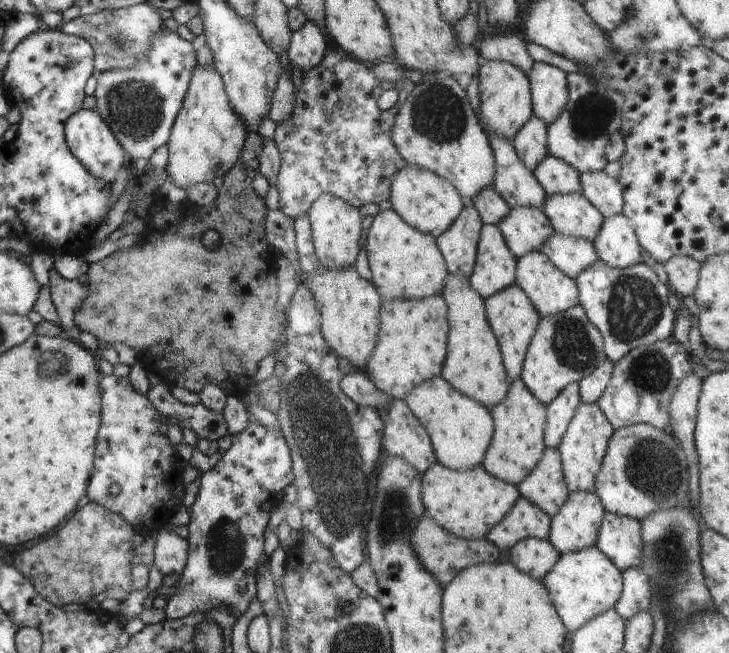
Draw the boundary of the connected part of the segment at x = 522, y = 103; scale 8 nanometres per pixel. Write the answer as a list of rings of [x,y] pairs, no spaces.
[[[482,60],[477,72],[480,89],[479,123],[485,132],[496,132],[498,136],[513,141],[518,131],[534,115],[531,88],[528,77],[510,62]]]

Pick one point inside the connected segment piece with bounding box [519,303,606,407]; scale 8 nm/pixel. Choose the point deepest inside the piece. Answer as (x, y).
(566, 347)

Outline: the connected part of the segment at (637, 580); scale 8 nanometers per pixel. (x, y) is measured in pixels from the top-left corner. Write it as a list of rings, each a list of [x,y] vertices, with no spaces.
[[[640,567],[628,568],[621,570],[623,578],[623,589],[616,603],[616,612],[626,622],[638,612],[646,612],[651,608],[652,585],[646,572]]]

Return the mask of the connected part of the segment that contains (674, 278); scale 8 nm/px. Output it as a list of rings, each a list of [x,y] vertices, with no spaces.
[[[673,256],[665,263],[668,286],[674,290],[678,299],[693,296],[699,279],[701,263],[687,256]]]

